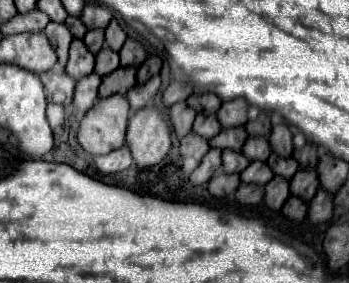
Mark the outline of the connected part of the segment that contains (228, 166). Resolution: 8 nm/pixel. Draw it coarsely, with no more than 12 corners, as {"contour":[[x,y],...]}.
{"contour":[[222,151],[222,169],[240,173],[250,159],[240,151]]}

